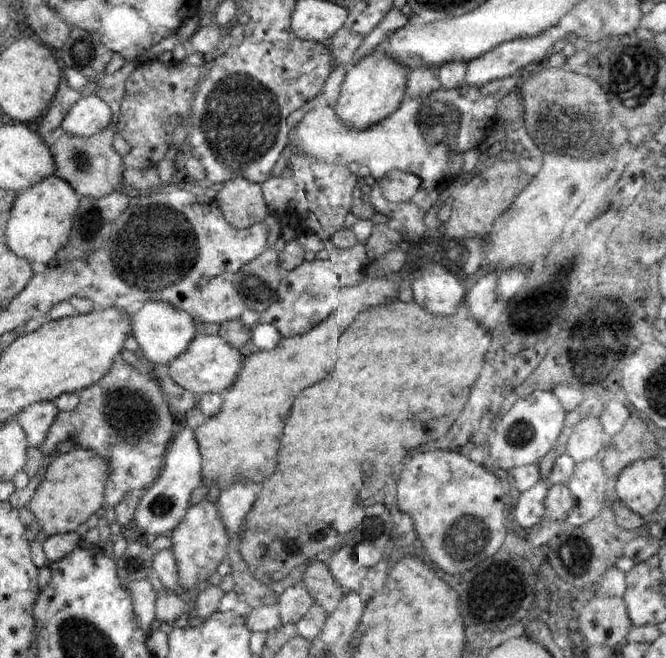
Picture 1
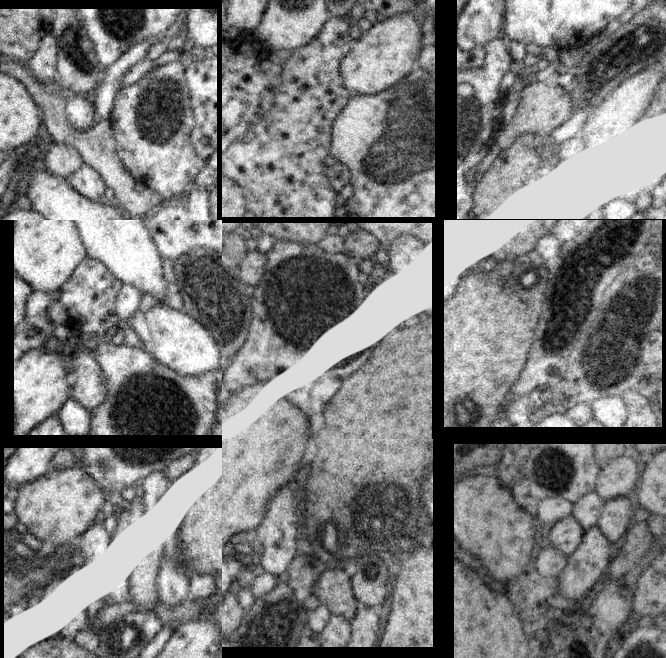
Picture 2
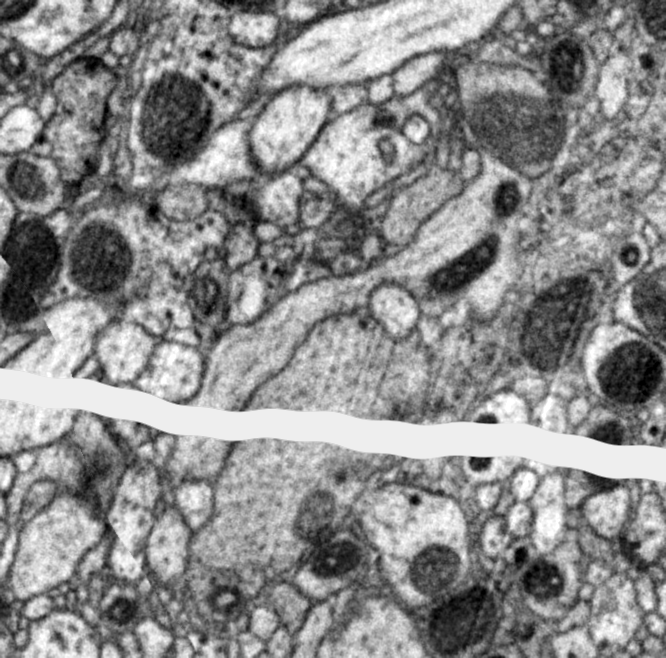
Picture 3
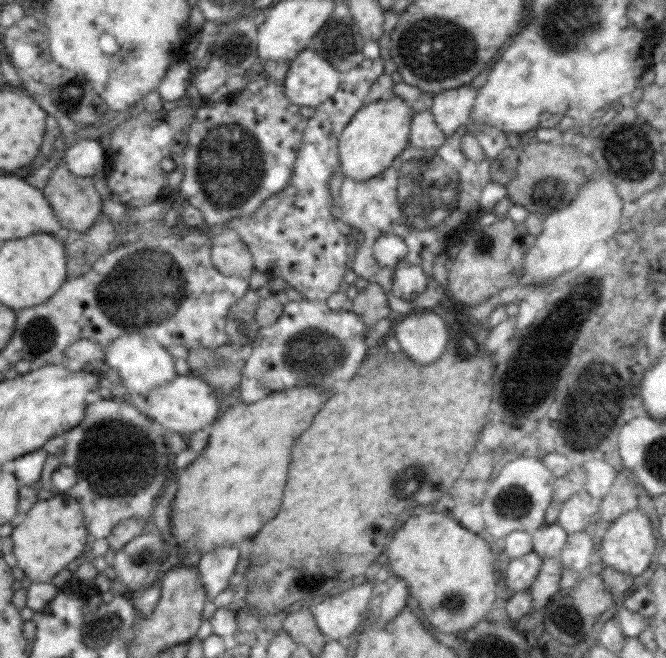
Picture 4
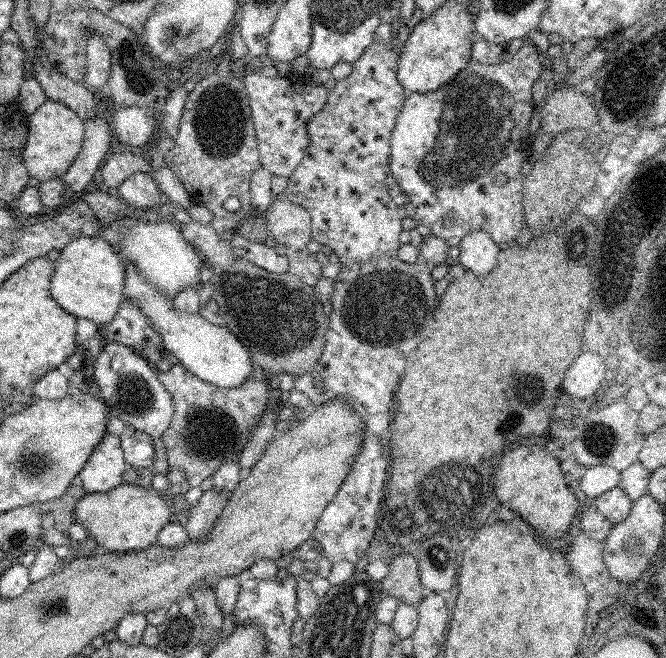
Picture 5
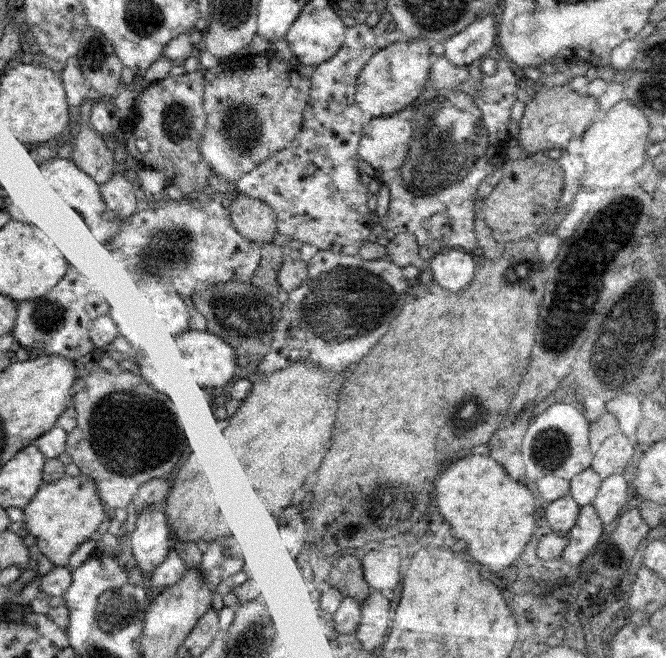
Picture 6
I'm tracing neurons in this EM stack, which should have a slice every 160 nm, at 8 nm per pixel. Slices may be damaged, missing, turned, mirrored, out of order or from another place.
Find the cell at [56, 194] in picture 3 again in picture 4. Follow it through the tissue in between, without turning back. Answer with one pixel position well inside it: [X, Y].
[74, 200]

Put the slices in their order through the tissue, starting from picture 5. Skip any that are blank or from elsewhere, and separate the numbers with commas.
5, 2, 6, 4, 1, 3

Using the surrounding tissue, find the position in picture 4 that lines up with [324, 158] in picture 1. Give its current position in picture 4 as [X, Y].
[315, 222]

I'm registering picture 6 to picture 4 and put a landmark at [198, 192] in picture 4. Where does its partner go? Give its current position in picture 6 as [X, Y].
[211, 154]

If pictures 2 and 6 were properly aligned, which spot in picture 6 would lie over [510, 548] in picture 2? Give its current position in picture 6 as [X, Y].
[505, 526]

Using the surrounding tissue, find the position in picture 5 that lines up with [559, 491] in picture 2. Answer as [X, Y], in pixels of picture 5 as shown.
[605, 458]

